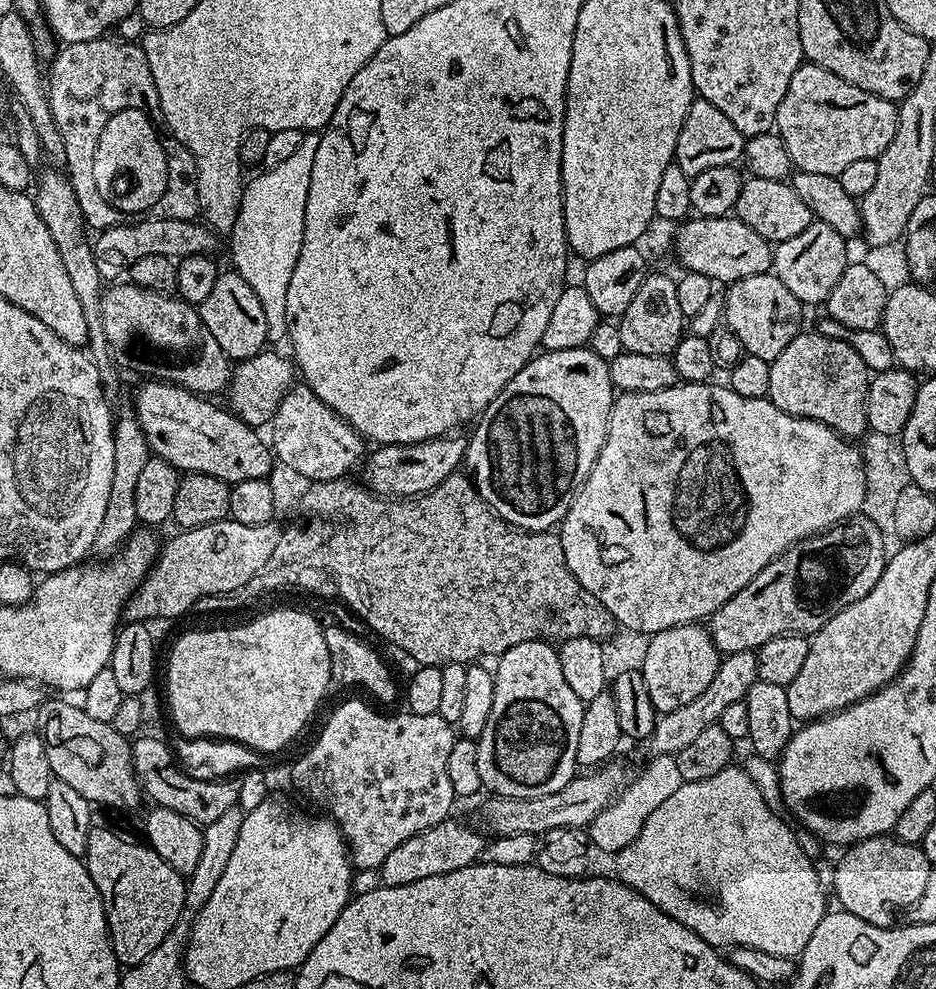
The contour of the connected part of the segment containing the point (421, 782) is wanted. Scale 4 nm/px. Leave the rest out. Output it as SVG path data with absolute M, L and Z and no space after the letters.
M348 700L345 704L338 705L329 714L324 729L317 734L312 749L293 766L292 780L296 783L297 790L306 799L313 800L320 807L319 811L327 814L340 827L340 833L344 835L344 842L348 846L348 855L351 856L353 865L357 869L372 868L372 870L376 870L379 869L382 862L386 862L386 857L397 846L402 846L402 842L406 842L406 838L414 838L414 834L422 834L422 830L430 830L430 826L438 826L443 820L447 820L453 815L452 803L457 803L458 797L454 794L454 786L450 786L450 773L446 770L446 758L450 755L450 746L454 746L458 736L453 725L446 723L438 714L414 714L404 710L401 711L401 716L379 716L371 708L373 705L368 704L363 704L360 700Z

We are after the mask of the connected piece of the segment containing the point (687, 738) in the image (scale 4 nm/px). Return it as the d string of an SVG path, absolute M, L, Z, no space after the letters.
M755 651L729 652L721 659L717 673L710 681L710 686L702 691L693 701L678 706L676 710L663 713L657 719L652 735L646 741L649 753L658 756L675 754L692 741L697 734L702 734L706 726L718 724L722 713L730 707L730 702L738 702L748 695L750 686L754 686L758 679L758 662Z

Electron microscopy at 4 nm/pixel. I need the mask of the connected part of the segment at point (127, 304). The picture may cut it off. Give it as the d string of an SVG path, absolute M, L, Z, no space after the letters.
M125 282L125 284L116 284L113 288L103 289L100 309L109 349L115 353L121 365L129 364L130 367L145 372L143 374L145 377L166 380L170 384L177 384L179 388L185 388L205 398L215 397L215 392L223 393L227 389L232 380L233 365L222 350L222 346L218 346L214 334L206 330L199 311L193 305L187 304L175 295L155 292L149 288Z

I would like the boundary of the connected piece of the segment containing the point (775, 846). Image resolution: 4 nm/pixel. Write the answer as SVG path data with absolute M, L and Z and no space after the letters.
M726 767L718 774L714 774L714 778L702 778L698 782L680 784L678 790L674 790L674 794L670 794L670 798L666 798L666 802L662 802L662 806L658 806L658 810L654 810L654 814L650 814L650 818L646 818L646 826L642 826L642 834L638 834L638 838L634 838L628 846L615 853L616 872L614 872L614 876L626 886L638 890L638 894L645 896L650 902L654 902L654 906L658 906L658 910L670 914L670 918L674 918L678 922L682 922L682 926L694 930L694 934L698 934L698 938L702 938L717 950L753 948L754 950L766 950L766 954L796 958L799 957L802 950L806 950L806 942L810 942L810 937L814 934L818 922L822 922L826 911L826 905L824 905L826 888L825 885L824 888L820 885L820 876L816 873L811 858L804 853L803 846L796 841L796 836L788 829L787 822L764 801L763 790L742 769L736 767Z

